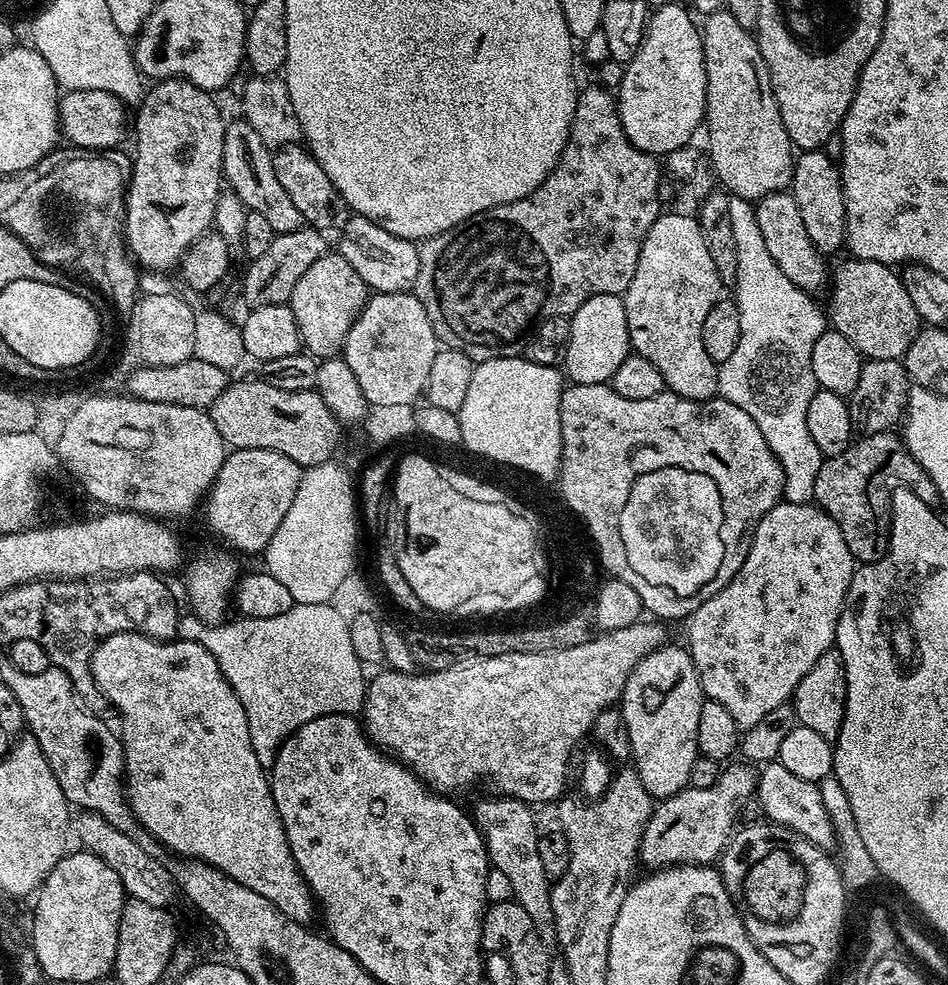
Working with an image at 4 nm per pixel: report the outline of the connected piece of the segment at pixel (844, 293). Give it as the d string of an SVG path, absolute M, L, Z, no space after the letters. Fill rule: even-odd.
M848 258L837 272L835 270L830 280L831 327L837 332L846 334L846 338L854 342L861 357L870 360L882 358L900 360L922 327L918 310L914 310L914 302L910 302L910 294L903 279L892 272L895 271L886 264Z

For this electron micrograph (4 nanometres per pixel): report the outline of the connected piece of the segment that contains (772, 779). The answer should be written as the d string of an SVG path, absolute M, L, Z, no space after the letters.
M772 762L763 769L758 781L758 799L764 807L765 817L773 824L783 824L800 836L804 836L810 843L819 848L831 849L831 844L837 843L835 826L832 825L830 814L822 802L819 784L811 784L809 780L798 778L798 774L790 774L786 766L779 762Z

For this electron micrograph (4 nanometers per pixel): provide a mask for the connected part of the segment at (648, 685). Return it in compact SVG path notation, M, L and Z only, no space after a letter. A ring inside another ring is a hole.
M665 646L650 653L634 671L629 674L624 694L618 701L618 709L624 715L629 734L631 759L642 786L650 793L653 801L659 802L678 794L692 784L692 771L698 757L698 714L702 714L705 702L704 691L700 688L700 675L687 647Z

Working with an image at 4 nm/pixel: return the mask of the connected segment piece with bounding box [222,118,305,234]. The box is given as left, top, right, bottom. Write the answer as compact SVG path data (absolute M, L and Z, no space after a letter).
M243 118L234 120L225 127L222 176L227 185L242 194L245 201L264 200L264 205L262 205L264 217L277 234L297 232L299 228L305 227L304 219L302 214L298 214L298 206L290 202L290 194L282 190L278 177L274 175L272 158L273 153L269 145L265 144L264 139L249 126L247 120Z

